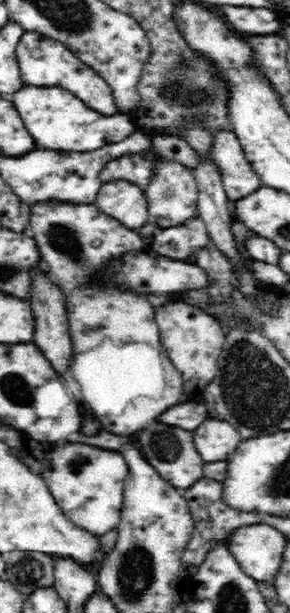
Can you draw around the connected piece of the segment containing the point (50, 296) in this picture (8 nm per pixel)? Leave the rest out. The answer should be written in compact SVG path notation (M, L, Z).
M42 270L32 276L32 296L30 296L34 316L36 316L36 330L34 330L34 344L44 353L46 358L53 364L58 375L62 376L68 366L73 362L73 346L69 335L69 321L67 318L66 301L64 293L56 282L48 278Z

